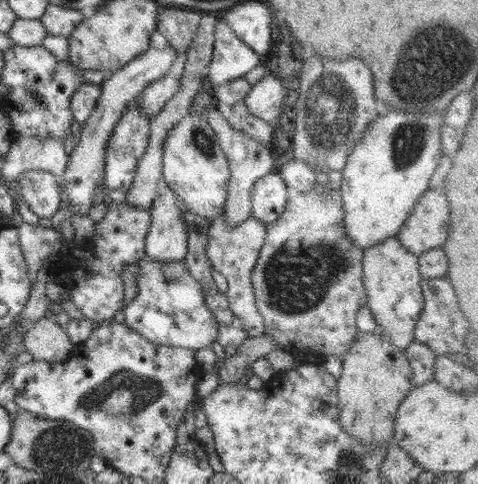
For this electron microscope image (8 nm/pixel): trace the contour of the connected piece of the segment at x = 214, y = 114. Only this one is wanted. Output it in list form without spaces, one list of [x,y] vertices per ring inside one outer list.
[[[211,107],[203,111],[203,119],[211,126],[211,129],[217,134],[222,151],[229,161],[229,189],[227,189],[227,201],[225,201],[225,213],[223,217],[227,224],[235,226],[239,222],[245,221],[251,215],[251,197],[253,197],[253,185],[257,179],[265,177],[275,169],[275,158],[273,157],[273,148],[270,144],[256,141],[253,136],[239,132],[229,125],[229,122],[223,118],[217,107]]]

